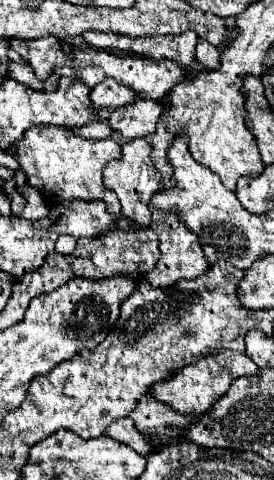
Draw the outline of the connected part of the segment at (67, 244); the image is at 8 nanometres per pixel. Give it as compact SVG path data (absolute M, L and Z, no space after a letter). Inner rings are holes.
M62 235L62 237L59 237L55 243L55 250L64 253L64 255L72 253L74 247L76 247L76 239L74 239L74 237L68 237L68 235Z

